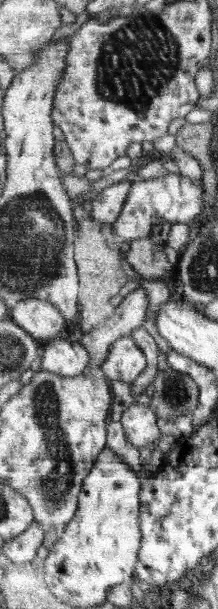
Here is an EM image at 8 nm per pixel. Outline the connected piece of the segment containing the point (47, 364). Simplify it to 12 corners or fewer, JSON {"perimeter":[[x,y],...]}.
{"perimeter":[[65,334],[42,347],[41,369],[75,377],[89,351]]}

